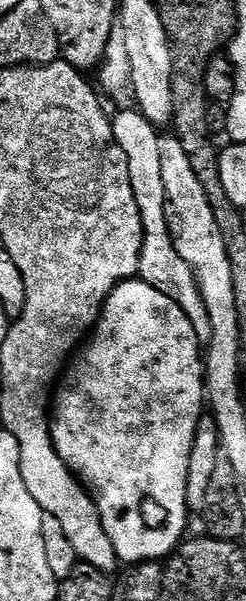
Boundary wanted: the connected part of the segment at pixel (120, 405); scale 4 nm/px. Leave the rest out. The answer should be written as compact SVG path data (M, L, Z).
M141 279L121 281L110 292L106 302L102 304L102 313L98 317L97 325L89 334L88 340L73 354L72 360L65 366L64 372L56 385L56 396L52 401L52 420L50 423L50 434L60 459L64 459L64 463L70 468L70 472L79 481L85 483L91 490L98 489L96 500L100 519L104 523L104 531L108 531L108 539L112 539L112 547L116 551L119 562L132 566L140 565L143 561L163 560L169 557L187 536L188 459L192 459L192 443L196 439L196 427L204 415L204 402L207 397L206 378L204 376L204 349L196 335L196 327L192 327L192 319L188 319L188 315L184 315L182 308L171 297L164 295L164 291L152 287L146 281Z

